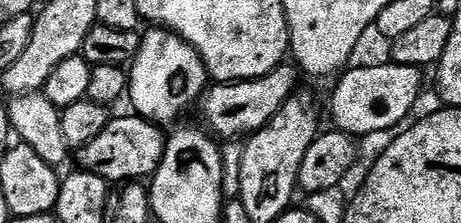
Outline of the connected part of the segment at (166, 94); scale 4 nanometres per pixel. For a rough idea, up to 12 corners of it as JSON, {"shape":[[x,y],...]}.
{"shape":[[149,28],[130,66],[137,114],[172,121],[203,98],[191,43]]}

